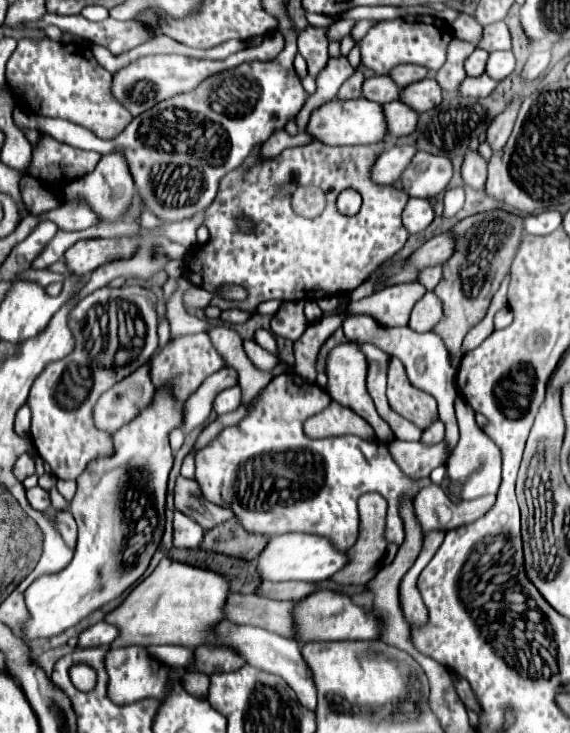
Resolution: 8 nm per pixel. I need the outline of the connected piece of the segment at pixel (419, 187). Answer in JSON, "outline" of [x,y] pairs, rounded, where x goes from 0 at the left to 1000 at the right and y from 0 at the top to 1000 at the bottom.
{"outline":[[[732,209],[707,236],[707,258],[721,269],[760,269],[784,258],[795,241],[795,222],[784,214],[756,211],[756,209]]]}

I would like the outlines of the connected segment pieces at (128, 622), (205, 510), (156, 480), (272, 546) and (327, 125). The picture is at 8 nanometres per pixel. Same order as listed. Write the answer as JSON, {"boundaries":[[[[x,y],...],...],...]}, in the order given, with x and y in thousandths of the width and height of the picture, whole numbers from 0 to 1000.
{"boundaries":[[[[286,760],[279,771],[268,776],[268,782],[254,787],[244,798],[237,798],[233,806],[219,814],[219,820],[209,828],[202,828],[195,836],[184,839],[184,847],[209,858],[209,869],[195,877],[195,883],[205,885],[205,883],[226,883],[226,880],[247,880],[247,883],[321,880],[321,883],[342,885],[349,880],[370,880],[377,850],[395,844],[391,825],[395,825],[398,809],[402,809],[402,793],[391,784]]],[[[318,648],[311,651],[307,662],[307,694],[321,697],[321,703],[346,711],[356,722],[374,722],[377,716],[388,716],[409,705],[402,694],[356,681],[346,659]]],[[[272,531],[272,553],[198,591],[198,621],[170,623],[135,651],[135,673],[121,689],[139,716],[132,760],[107,782],[75,784],[44,806],[54,844],[40,855],[40,872],[111,864],[209,814],[254,782],[289,719],[293,648],[304,637],[296,591],[318,577],[321,553],[293,531]]],[[[500,727],[472,733],[468,746],[451,760],[451,779],[465,793],[539,793],[556,795],[577,790],[609,768],[605,752],[591,752],[570,733],[539,727]]],[[[637,132],[630,135],[616,135],[616,138],[574,138],[563,146],[556,146],[546,160],[542,168],[535,173],[535,179],[553,187],[556,192],[570,195],[570,198],[644,198],[644,195],[658,195],[658,192],[672,192],[679,184],[679,173],[675,173],[675,160],[672,160],[672,146],[644,138]]]]}

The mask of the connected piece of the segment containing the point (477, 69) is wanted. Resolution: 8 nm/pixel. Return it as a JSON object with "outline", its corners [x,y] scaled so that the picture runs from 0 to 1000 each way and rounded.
{"outline":[[[833,67],[833,70],[816,80],[816,100],[819,100],[819,105],[840,105],[840,102],[847,102],[854,78],[858,78],[854,70]]]}

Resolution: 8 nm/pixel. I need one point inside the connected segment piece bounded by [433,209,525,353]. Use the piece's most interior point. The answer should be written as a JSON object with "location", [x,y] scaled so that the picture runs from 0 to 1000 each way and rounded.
{"location":[854,330]}

